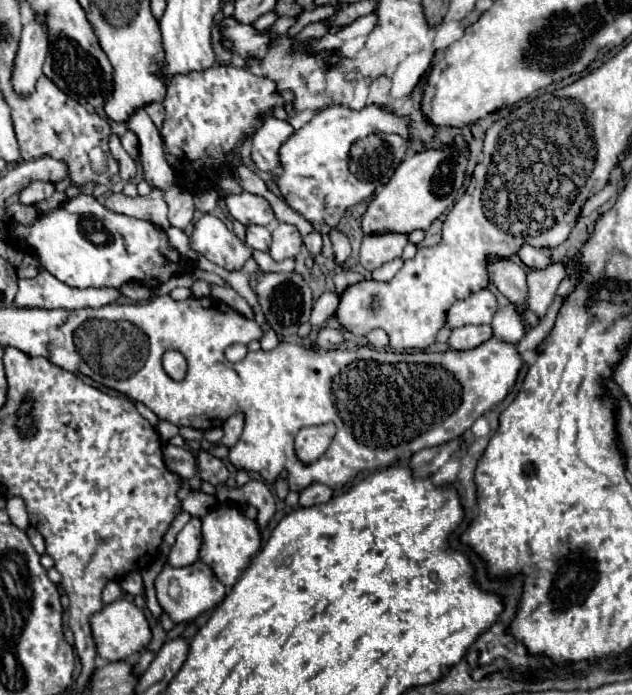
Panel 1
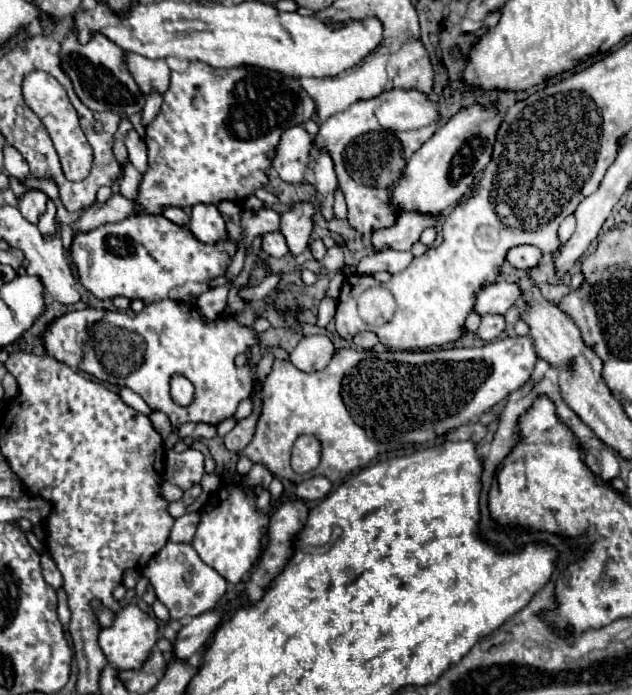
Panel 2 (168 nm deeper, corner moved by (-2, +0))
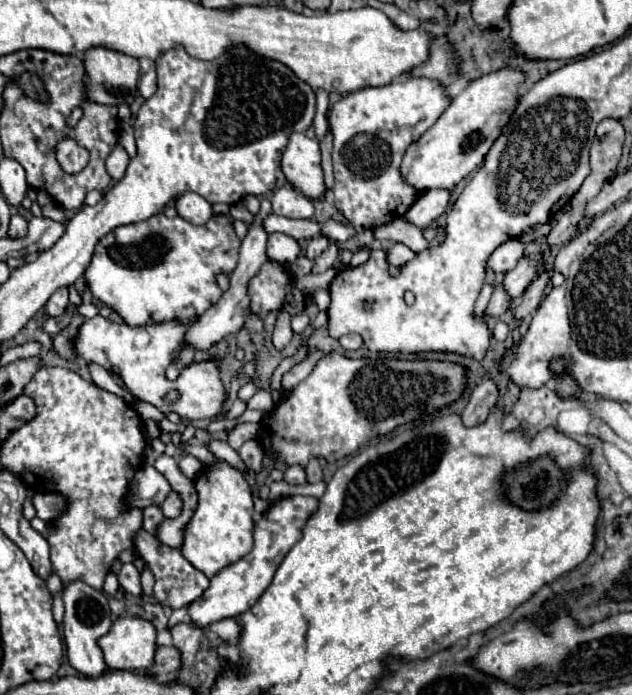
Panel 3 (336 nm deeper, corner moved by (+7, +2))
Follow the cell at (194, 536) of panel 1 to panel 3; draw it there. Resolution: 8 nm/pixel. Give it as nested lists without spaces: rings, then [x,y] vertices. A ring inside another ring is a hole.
[[[171,490],[171,494],[167,494],[165,502],[161,504],[163,516],[165,516],[165,518],[175,518],[175,516],[179,516],[179,514],[181,514],[181,506],[183,506],[183,502],[181,502],[179,494],[175,494],[175,490]]]

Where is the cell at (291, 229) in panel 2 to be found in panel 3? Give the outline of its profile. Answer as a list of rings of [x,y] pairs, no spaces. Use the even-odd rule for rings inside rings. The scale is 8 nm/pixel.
[[[283,186],[273,192],[273,212],[285,218],[311,218],[315,208],[311,198],[293,186]]]

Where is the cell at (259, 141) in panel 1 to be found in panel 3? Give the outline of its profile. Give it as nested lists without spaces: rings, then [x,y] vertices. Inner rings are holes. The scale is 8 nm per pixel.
[[[299,132],[291,134],[281,168],[285,178],[311,200],[319,200],[325,196],[327,188],[321,168],[321,152],[315,140]]]

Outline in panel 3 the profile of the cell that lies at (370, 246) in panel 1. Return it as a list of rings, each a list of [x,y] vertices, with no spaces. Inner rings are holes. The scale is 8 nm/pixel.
[[[427,190],[423,192],[417,202],[407,210],[405,218],[413,222],[419,228],[427,228],[431,222],[435,222],[449,206],[451,190]]]

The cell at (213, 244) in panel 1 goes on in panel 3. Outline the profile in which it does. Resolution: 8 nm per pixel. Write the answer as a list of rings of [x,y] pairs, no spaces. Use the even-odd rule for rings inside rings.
[[[183,192],[181,196],[177,196],[175,210],[181,218],[185,218],[191,224],[205,224],[213,216],[211,204],[195,192]]]

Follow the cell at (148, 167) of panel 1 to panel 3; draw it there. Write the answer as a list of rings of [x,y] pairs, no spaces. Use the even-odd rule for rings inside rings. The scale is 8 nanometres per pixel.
[[[151,68],[139,80],[139,92],[143,94],[143,98],[151,98],[155,94],[155,90],[157,90],[157,74],[155,74],[155,68]]]

